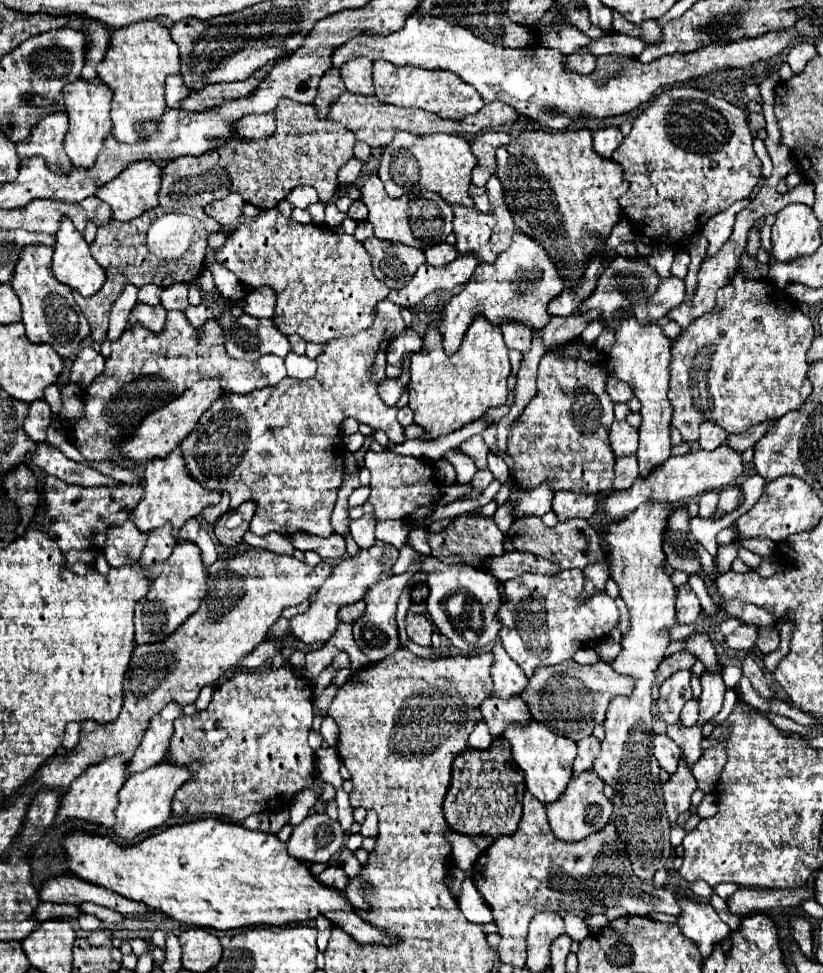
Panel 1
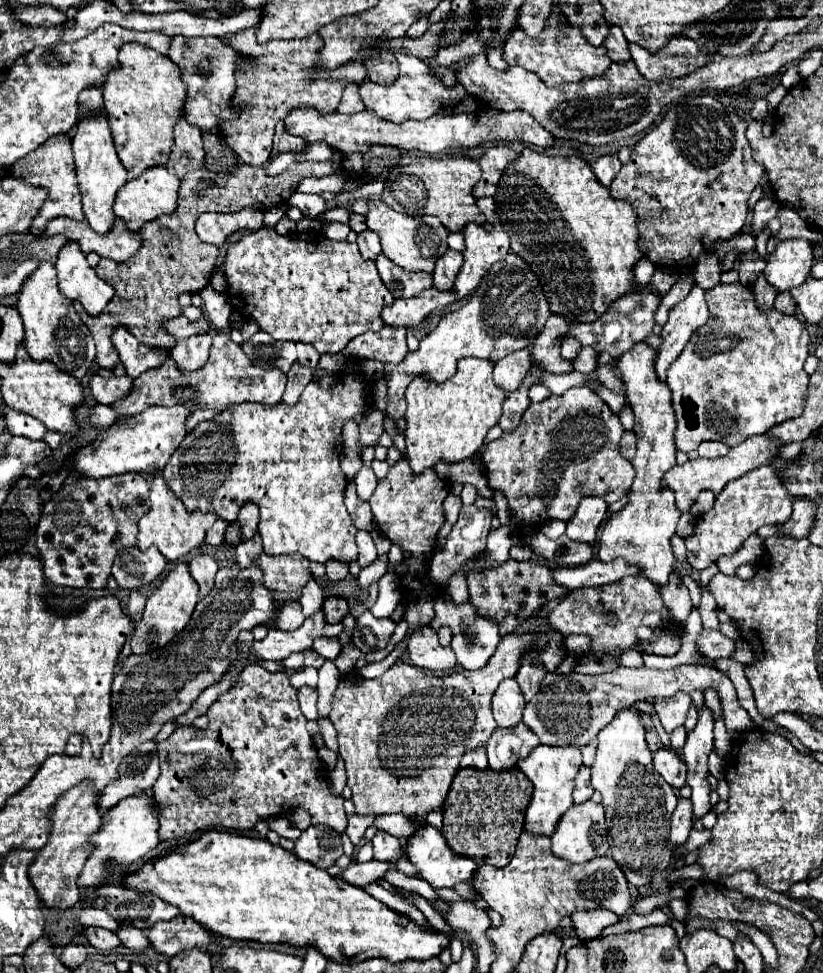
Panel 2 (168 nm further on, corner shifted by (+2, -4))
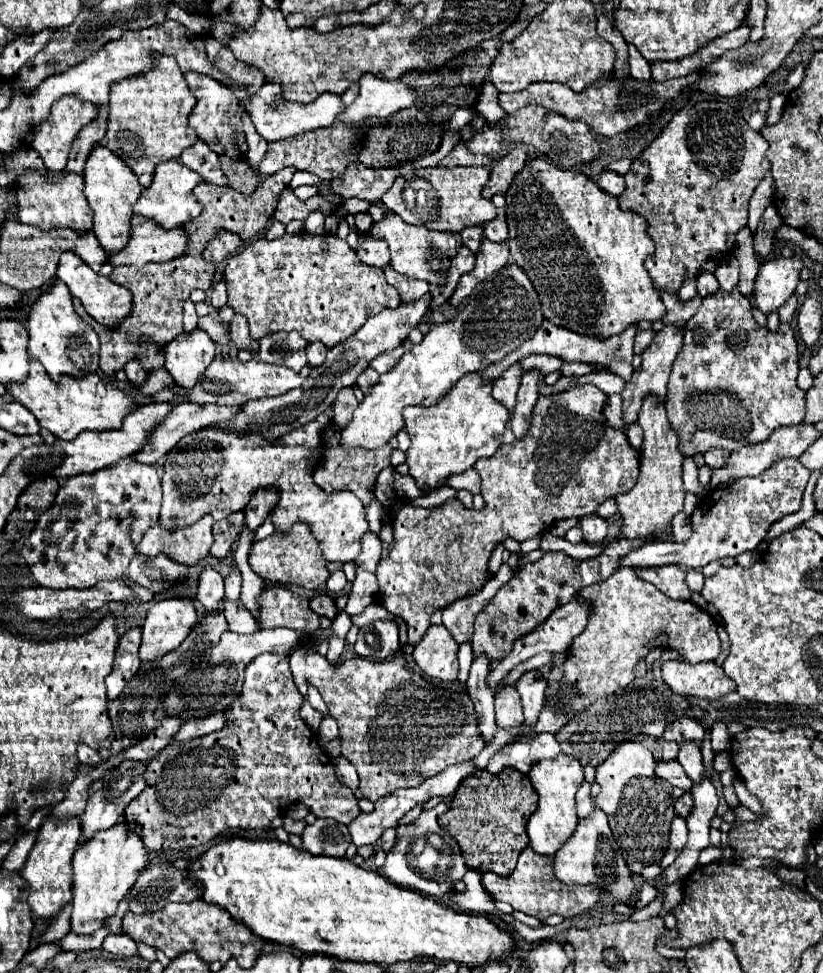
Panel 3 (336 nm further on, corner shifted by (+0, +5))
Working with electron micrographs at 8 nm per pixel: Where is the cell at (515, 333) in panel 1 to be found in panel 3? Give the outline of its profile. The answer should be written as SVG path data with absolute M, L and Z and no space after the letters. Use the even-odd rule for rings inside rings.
M516 363L512 365L512 369L506 369L496 381L494 381L494 389L492 389L492 397L500 403L504 403L508 407L508 411L512 413L512 407L516 403L516 389L520 387L520 377L522 377L522 365Z

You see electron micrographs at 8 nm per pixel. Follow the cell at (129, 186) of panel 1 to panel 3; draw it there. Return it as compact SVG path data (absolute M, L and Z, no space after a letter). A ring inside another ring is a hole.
M164 161L164 165L156 165L156 175L152 177L152 185L148 189L142 189L142 195L138 197L132 211L136 215L144 215L150 221L156 221L156 225L162 225L164 229L174 229L190 219L194 219L200 213L200 203L194 199L192 189L202 181L198 173L182 165L180 161Z

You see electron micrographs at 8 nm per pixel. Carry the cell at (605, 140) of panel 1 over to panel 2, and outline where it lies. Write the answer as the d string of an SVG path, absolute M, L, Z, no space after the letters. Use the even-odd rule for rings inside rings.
M602 156L596 160L596 164L592 166L592 172L596 174L598 182L606 188L610 188L612 180L616 178L616 174L620 172L620 160L616 156Z

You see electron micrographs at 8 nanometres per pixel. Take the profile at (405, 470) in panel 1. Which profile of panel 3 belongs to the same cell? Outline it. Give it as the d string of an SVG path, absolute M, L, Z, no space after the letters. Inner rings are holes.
M574 385L558 395L540 395L532 411L532 425L524 439L502 443L492 457L482 457L474 465L482 481L480 492L486 499L486 507L482 511L470 511L458 499L448 499L430 509L416 507L410 501L394 501L388 507L394 529L394 547L378 563L376 577L382 605L392 615L406 621L410 645L416 645L422 639L436 609L444 609L456 597L482 589L488 579L490 553L496 543L506 539L506 535L520 543L530 537L538 537L548 531L554 521L590 515L606 497L628 493L636 485L638 451L630 447L624 431L614 429L604 421L602 409L606 399L608 395L594 385Z

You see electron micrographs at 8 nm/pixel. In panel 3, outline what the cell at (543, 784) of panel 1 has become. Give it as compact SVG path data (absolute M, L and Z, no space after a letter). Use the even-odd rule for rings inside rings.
M560 753L556 761L538 761L532 765L528 773L536 793L538 793L538 807L528 819L528 837L530 847L536 849L540 855L554 855L560 845L574 833L578 815L576 815L576 801L574 795L584 781L584 767L578 759L568 757L566 753Z

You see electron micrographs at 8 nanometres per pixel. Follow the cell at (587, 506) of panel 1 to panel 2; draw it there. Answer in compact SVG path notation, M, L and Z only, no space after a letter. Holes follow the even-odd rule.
M586 498L582 506L578 506L578 514L568 522L566 536L576 542L584 542L594 546L596 544L596 532L600 524L606 520L606 502L602 498Z

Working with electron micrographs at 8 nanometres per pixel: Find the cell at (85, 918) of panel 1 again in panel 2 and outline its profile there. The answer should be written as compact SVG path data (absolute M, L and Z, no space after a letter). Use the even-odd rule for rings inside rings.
M88 928L86 938L94 948L98 948L102 952L110 952L110 950L114 950L114 948L118 948L122 944L120 938L114 932L104 930L104 928Z

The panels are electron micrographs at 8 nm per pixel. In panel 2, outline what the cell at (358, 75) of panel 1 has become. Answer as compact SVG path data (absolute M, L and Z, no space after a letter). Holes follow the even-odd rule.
M348 84L346 86L346 90L342 94L342 100L340 100L336 110L342 112L342 114L356 114L356 112L364 110L364 102L362 102L362 98L358 94L358 86L356 84Z

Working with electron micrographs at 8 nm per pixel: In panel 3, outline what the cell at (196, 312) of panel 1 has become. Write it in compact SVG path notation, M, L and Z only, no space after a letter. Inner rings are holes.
M194 329L190 333L180 333L176 341L170 341L164 347L164 355L166 371L176 379L178 385L190 389L214 361L216 343L204 331Z

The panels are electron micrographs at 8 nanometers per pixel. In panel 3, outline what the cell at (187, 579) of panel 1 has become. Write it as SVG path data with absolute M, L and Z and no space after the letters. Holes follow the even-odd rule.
M166 597L154 601L142 625L140 659L152 661L176 649L196 621L198 615L194 609L194 599L190 597Z

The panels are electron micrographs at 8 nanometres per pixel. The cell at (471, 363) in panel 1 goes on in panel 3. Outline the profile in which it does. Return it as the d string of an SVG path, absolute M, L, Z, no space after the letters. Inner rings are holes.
M468 373L462 379L456 381L456 385L436 403L430 407L406 407L404 409L404 421L406 421L406 431L412 439L412 445L408 449L406 455L406 463L410 465L410 475L416 479L416 483L420 487L438 487L448 475L452 473L462 473L466 469L470 469L476 459L480 457L490 457L498 445L502 443L502 433L504 427L508 423L508 409L504 409L504 405L500 405L500 401L496 401L492 397L492 383L484 381L484 377L480 377L480 373Z

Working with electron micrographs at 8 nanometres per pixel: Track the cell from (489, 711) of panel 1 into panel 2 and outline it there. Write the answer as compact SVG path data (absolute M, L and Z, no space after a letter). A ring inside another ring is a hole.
M516 726L510 730L496 730L486 746L488 768L490 770L512 770L520 760L524 760L536 746L540 738L526 730L526 726Z

